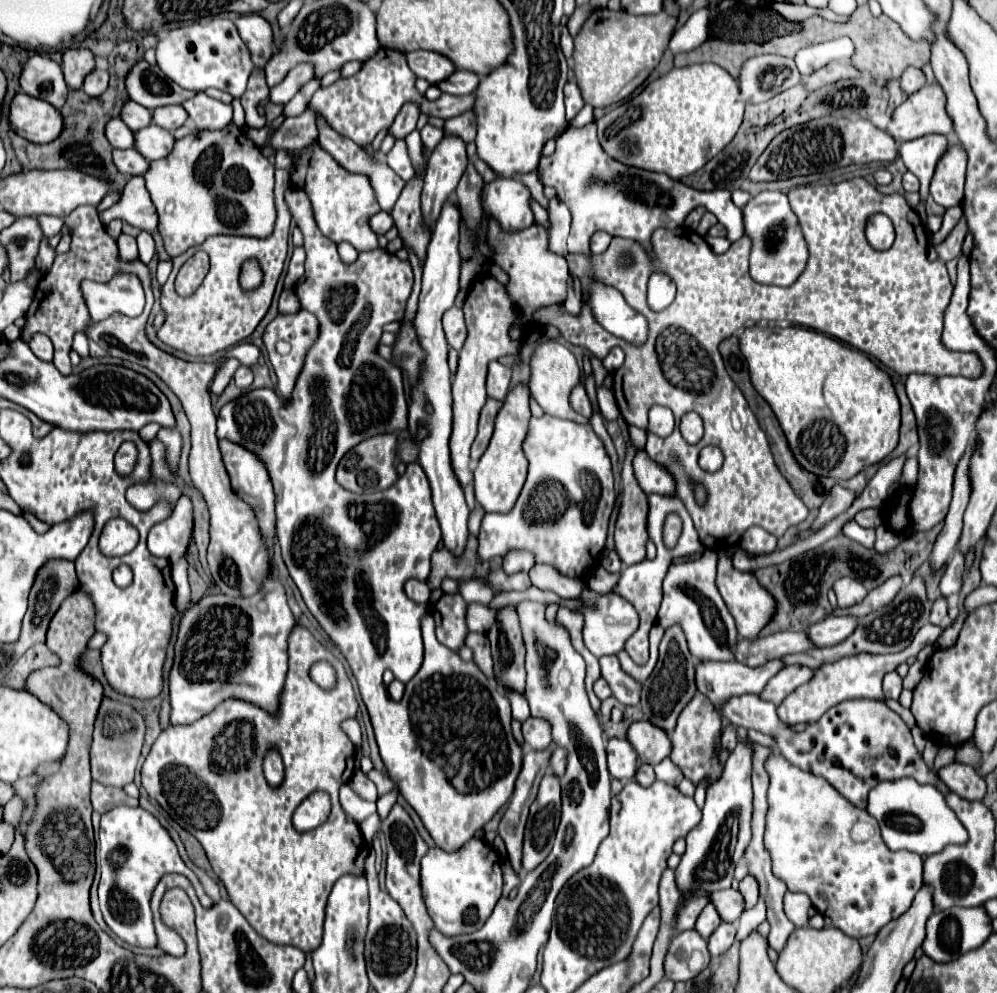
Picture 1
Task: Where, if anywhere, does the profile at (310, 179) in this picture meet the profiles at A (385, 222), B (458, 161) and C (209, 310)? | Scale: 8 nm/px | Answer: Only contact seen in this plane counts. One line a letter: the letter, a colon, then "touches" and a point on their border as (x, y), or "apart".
A: touches (369, 223)
B: apart
C: touches (287, 172)

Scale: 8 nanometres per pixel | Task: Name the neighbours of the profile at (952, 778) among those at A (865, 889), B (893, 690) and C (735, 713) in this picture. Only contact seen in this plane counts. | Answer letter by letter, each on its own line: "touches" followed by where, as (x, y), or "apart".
A: apart
B: apart
C: touches (943, 781)

